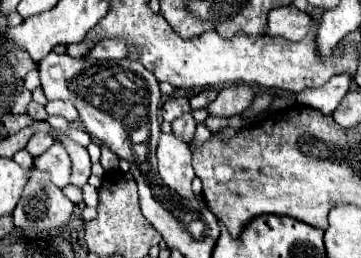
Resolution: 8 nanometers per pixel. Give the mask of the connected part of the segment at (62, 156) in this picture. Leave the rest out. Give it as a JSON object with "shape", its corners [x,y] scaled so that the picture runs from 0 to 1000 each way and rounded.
{"shape":[[[150,550],[122,597],[94,612],[94,643],[116,667],[139,674],[139,698],[150,721],[177,729],[188,721],[188,674],[194,674],[194,605],[183,574],[166,550]]]}

